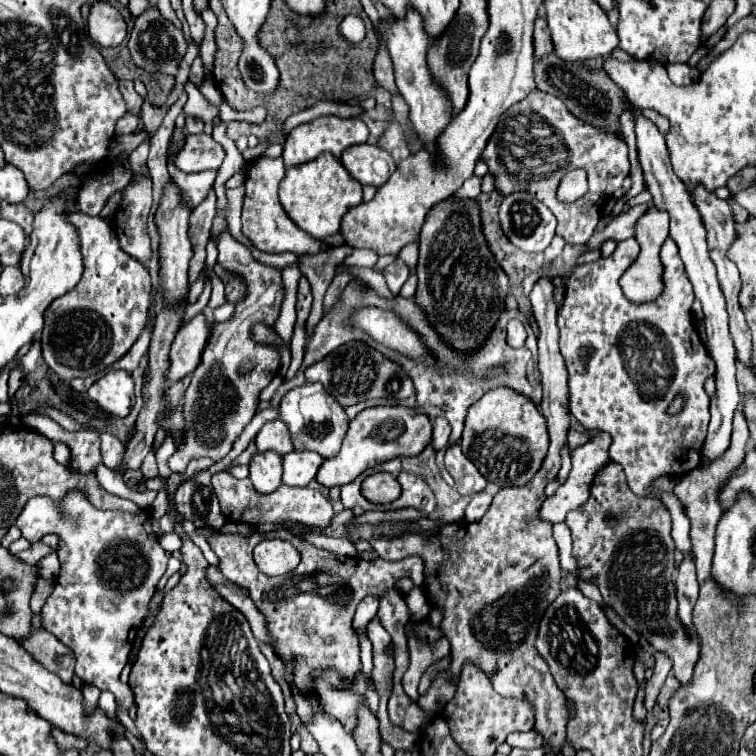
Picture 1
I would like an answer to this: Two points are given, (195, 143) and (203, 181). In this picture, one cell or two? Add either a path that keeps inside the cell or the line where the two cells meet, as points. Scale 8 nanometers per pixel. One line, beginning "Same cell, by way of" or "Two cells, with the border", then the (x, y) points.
Two cells, with the border (173, 163), (182, 172), (185, 173), (198, 173), (205, 172), (208, 170), (217, 170)

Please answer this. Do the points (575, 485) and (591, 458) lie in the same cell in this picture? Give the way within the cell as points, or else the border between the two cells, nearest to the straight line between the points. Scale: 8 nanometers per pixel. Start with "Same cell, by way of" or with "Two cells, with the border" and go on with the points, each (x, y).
Same cell, by way of (580, 472)

